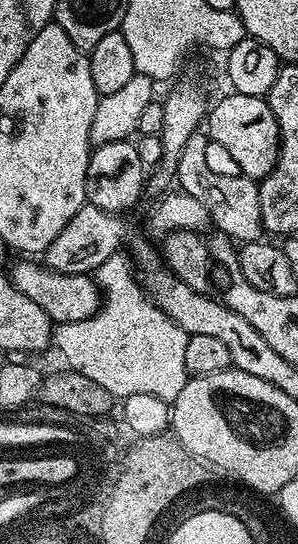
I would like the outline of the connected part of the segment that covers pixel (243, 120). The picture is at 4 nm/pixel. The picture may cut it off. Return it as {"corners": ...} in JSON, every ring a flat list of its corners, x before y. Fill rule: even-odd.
{"corners":[[234,91,228,94,210,106,205,132,214,144,216,141,227,152,228,159,239,168,236,170,242,176,262,179,275,170,279,158,279,124,264,98]]}

